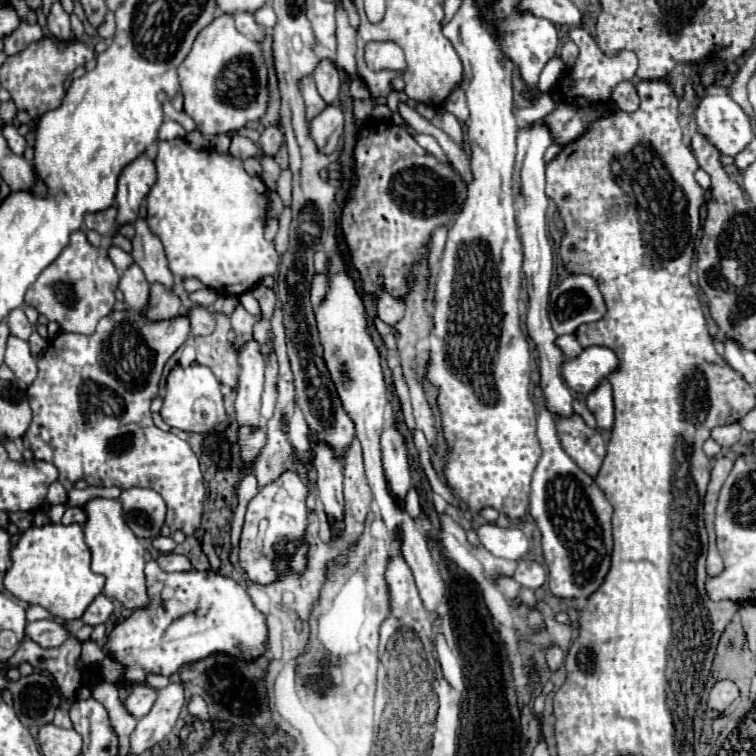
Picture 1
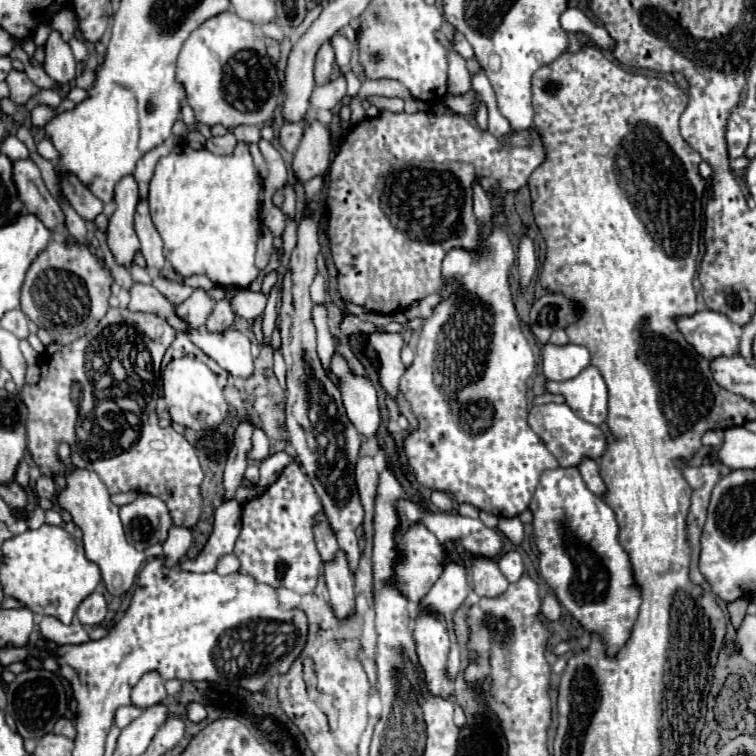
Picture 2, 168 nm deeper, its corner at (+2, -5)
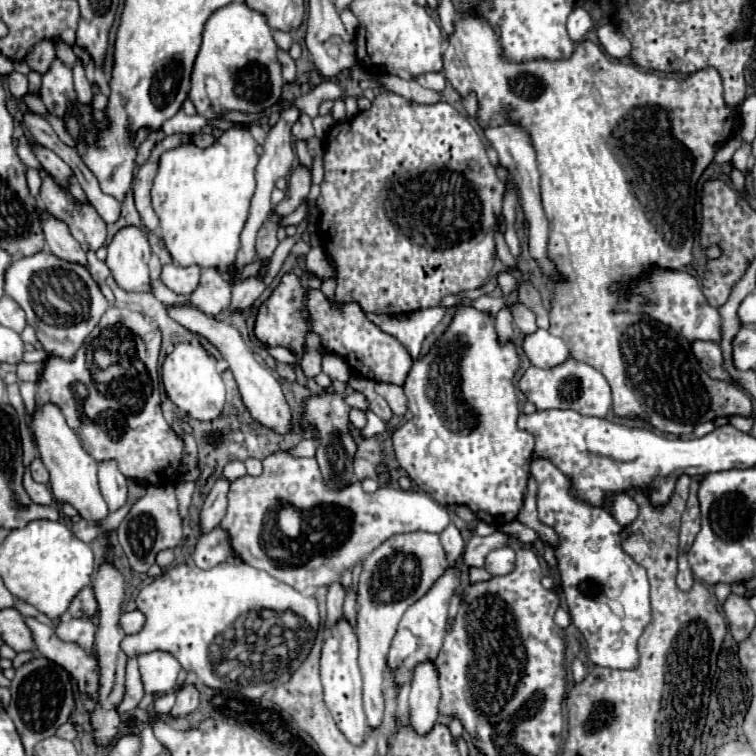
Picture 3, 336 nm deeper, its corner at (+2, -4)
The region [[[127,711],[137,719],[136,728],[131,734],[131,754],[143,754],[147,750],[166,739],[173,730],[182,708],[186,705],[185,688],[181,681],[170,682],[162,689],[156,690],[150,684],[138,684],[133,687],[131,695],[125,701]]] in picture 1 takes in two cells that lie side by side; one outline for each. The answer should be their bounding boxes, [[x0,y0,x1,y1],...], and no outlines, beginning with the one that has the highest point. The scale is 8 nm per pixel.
[[130,681,185,754],[125,684,157,720]]

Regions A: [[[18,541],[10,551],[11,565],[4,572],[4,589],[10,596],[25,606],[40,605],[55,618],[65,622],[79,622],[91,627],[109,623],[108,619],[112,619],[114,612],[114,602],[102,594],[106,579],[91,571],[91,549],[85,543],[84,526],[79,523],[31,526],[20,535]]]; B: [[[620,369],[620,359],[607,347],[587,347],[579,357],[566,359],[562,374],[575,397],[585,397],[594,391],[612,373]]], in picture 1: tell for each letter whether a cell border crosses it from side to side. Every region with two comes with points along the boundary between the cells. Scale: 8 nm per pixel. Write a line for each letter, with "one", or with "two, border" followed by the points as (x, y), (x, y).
A: two, border (101, 594), (86, 607), (79, 621)
B: one

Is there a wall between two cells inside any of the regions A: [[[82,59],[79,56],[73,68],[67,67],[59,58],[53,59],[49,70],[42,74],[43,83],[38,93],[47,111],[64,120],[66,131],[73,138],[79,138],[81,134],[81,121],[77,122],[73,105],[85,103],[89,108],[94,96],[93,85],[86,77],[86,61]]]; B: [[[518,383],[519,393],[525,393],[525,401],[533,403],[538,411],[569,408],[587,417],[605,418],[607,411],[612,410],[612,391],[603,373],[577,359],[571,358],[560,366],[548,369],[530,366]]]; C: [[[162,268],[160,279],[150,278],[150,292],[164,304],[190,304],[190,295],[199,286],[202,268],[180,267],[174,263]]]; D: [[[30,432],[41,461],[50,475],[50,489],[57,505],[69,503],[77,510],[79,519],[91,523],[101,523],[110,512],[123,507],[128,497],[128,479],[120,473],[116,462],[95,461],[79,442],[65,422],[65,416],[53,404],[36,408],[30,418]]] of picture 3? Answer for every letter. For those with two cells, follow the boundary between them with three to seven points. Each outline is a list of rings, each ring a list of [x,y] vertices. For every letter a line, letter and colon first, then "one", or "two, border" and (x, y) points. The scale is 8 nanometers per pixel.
A: two, border (72, 68), (73, 88), (78, 102)
B: one
C: two, border (159, 280), (176, 294), (189, 296)
D: two, border (98, 463), (98, 486), (110, 511)

